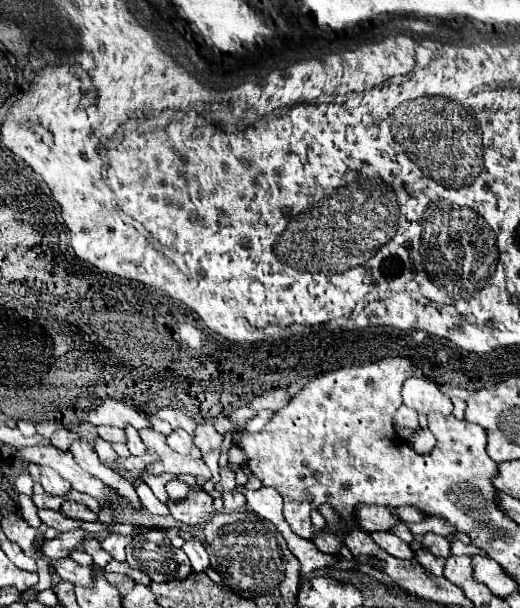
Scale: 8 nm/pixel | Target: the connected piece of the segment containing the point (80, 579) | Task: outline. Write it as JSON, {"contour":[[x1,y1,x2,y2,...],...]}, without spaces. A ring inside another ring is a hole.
{"contour":[[56,559,54,567,64,581,70,581,80,587,92,587,92,567,82,567,72,559]]}

